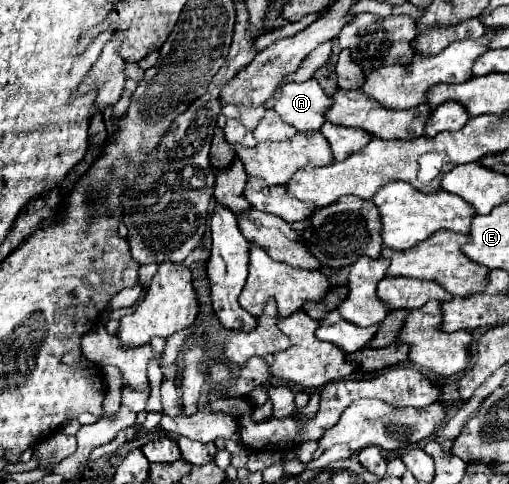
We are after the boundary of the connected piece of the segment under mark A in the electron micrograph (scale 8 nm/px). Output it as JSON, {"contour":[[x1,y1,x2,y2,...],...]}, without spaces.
{"contour":[[313,78,305,82,287,82,281,88,281,96,273,100,273,110,299,132,319,130,325,122,325,106,329,106,329,96]]}

